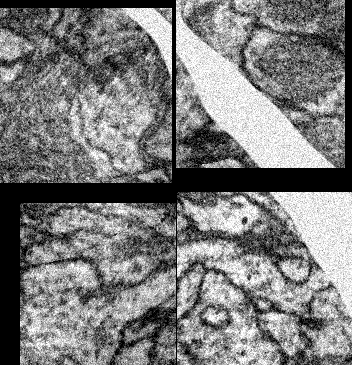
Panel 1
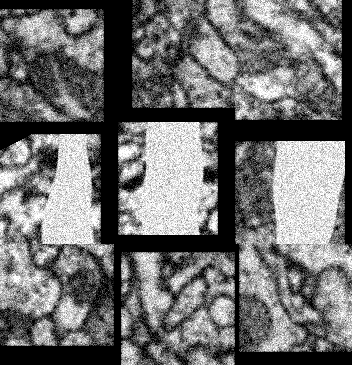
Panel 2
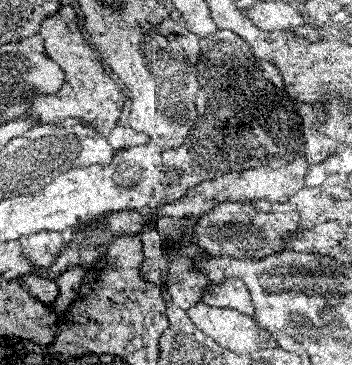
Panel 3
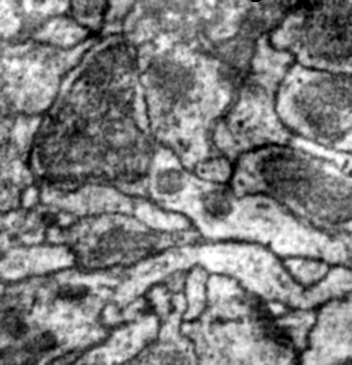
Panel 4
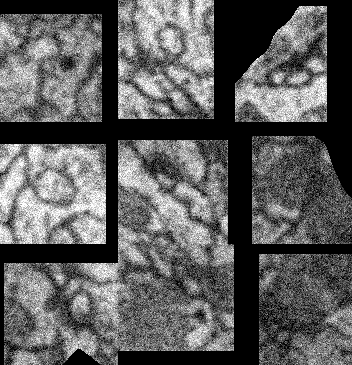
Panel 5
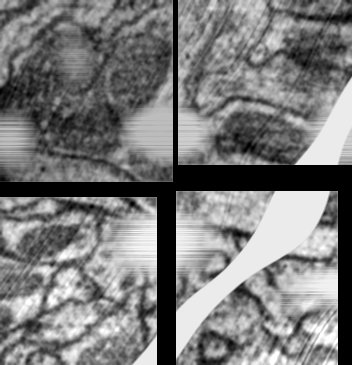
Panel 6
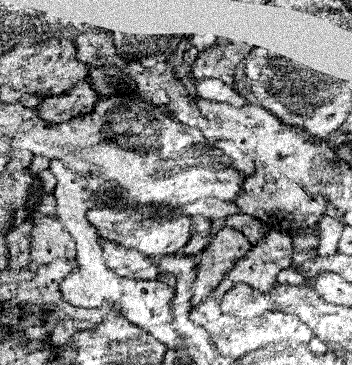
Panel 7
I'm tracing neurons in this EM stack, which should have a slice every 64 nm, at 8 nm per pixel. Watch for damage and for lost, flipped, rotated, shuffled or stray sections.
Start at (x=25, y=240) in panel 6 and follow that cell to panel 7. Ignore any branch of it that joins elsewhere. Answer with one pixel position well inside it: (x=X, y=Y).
(x=157, y=231)

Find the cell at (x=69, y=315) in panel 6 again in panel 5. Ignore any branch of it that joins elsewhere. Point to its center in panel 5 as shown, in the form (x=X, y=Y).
(x=287, y=178)

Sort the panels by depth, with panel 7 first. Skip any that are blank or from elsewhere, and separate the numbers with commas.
7, 5, 2, 1, 4, 3, 6

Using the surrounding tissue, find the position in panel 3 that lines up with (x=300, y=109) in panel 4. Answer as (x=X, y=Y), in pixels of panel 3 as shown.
(x=39, y=82)

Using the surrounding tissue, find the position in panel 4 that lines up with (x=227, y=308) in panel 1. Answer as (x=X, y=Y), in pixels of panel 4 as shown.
(x=233, y=313)

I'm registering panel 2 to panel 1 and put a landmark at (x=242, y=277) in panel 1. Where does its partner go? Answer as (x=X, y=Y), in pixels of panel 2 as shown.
(x=202, y=355)

